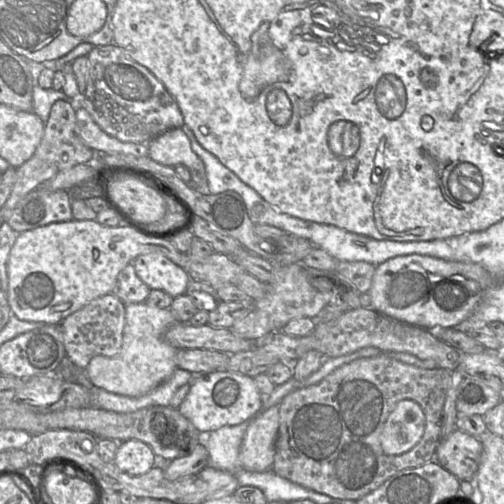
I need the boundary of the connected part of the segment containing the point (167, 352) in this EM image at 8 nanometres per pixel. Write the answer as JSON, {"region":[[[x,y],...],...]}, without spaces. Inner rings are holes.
{"region":[[[145,302],[127,304],[121,349],[113,357],[96,355],[90,360],[86,375],[91,384],[119,395],[140,397],[166,381],[178,368],[178,349],[164,339],[165,331],[175,322],[169,308],[152,307]]]}

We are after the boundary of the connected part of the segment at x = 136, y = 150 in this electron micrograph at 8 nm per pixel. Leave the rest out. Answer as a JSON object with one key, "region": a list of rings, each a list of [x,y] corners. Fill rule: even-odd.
{"region":[[[84,107],[76,111],[76,134],[93,150],[136,157],[146,157],[149,154],[145,143],[124,142],[107,134]]]}

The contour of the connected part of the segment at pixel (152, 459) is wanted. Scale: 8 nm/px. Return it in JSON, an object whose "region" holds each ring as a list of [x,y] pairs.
{"region":[[[130,439],[119,443],[114,463],[121,471],[137,476],[155,467],[158,457],[148,444]]]}

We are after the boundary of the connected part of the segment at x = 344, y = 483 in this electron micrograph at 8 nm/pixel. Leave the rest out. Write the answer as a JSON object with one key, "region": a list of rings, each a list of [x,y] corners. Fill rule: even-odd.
{"region":[[[384,356],[359,358],[350,363],[344,364],[336,368],[333,372],[331,372],[329,375],[324,377],[318,383],[302,389],[295,390],[287,394],[278,404],[280,419],[279,419],[278,434],[275,443],[275,455],[274,455],[272,470],[278,476],[292,483],[298,484],[304,488],[313,490],[315,492],[325,494],[332,498],[354,500],[354,501],[359,500],[360,498],[364,497],[368,493],[377,489],[388,478],[395,475],[397,472],[405,469],[417,468],[424,465],[427,462],[434,460],[436,449],[440,442],[443,408],[446,400],[447,391],[450,386],[450,378],[451,378],[451,372],[448,371],[447,369],[443,369],[439,367],[435,369],[422,369]],[[405,399],[410,399],[417,402],[420,405],[421,409],[423,410],[426,420],[424,434],[421,440],[418,442],[418,444],[416,444],[416,446],[414,446],[408,452],[405,452],[401,455],[388,456],[383,453],[383,450],[381,448],[380,434],[382,432],[384,423],[388,415],[390,414],[394,406],[399,401]]]}

